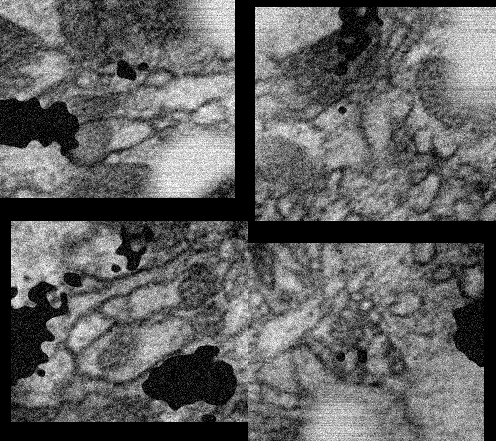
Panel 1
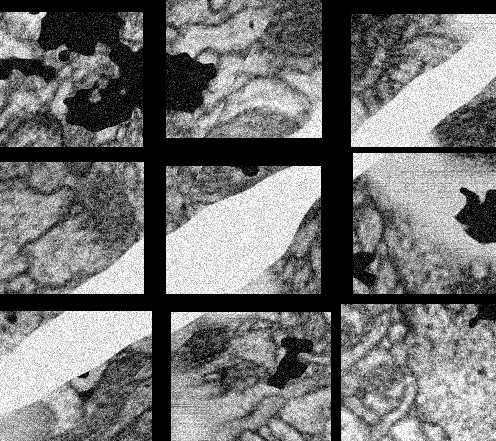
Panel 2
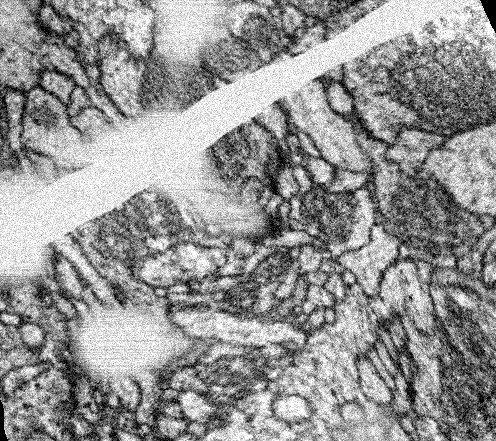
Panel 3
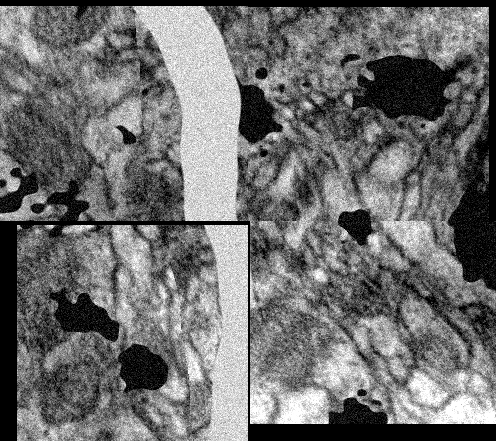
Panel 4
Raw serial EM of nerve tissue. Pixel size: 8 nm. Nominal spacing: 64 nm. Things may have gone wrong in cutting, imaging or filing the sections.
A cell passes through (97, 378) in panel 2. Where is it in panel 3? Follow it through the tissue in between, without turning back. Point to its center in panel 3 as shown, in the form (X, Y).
(61, 84)

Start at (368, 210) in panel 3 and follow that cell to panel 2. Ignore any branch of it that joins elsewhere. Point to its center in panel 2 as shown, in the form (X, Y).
(263, 124)

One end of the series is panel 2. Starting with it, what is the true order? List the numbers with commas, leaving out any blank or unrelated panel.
2, 4, 1, 3

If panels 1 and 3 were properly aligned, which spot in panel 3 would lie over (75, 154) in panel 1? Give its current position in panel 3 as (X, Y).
(208, 50)

